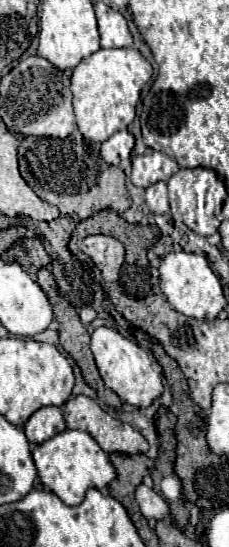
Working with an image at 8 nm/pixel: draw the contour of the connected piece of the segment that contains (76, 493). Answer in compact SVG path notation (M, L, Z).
M67 428L65 432L53 436L51 440L39 446L33 446L33 460L43 486L49 488L53 494L57 494L67 506L81 504L89 488L103 490L109 486L111 480L115 480L115 468L109 456L89 436L89 432L83 432L83 430Z

